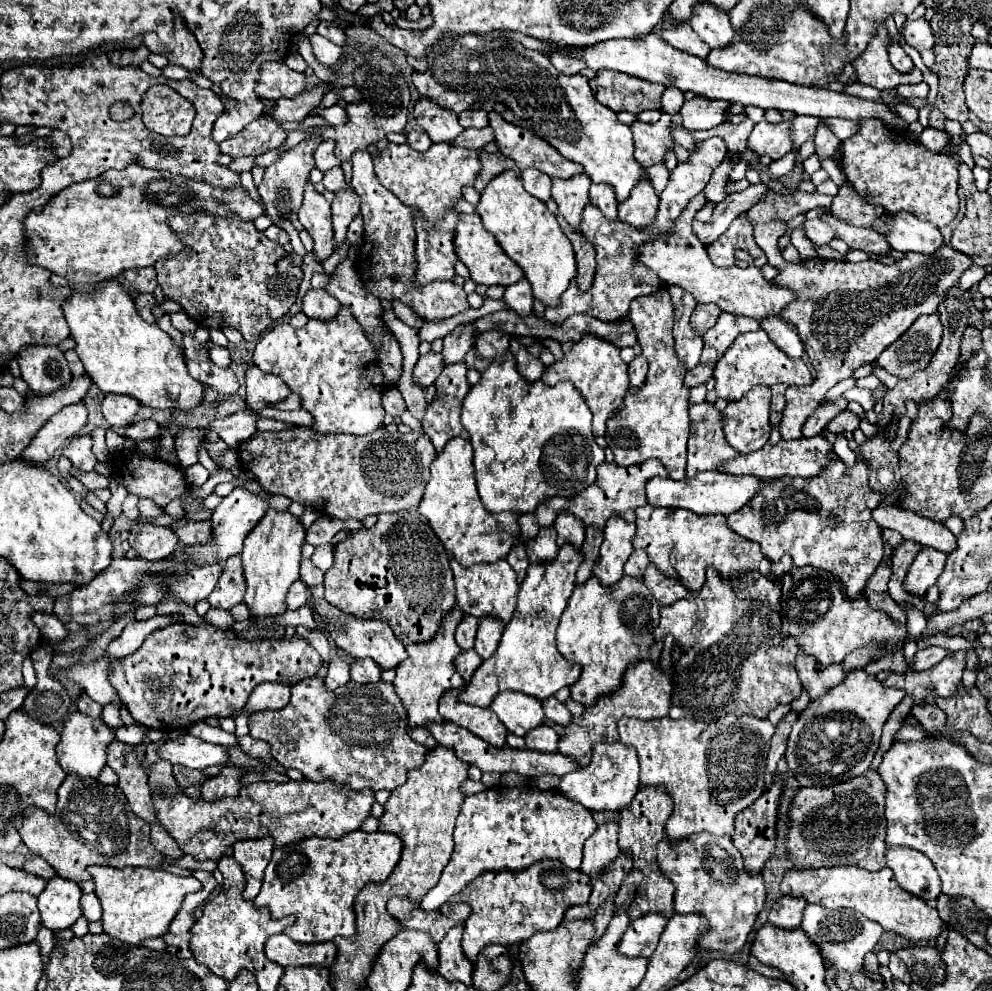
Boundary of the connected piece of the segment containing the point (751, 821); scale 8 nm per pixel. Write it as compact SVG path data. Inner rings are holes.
M778 777L774 785L748 809L736 817L736 829L732 843L744 857L748 871L760 871L764 861L772 855L776 843L776 809L782 783Z

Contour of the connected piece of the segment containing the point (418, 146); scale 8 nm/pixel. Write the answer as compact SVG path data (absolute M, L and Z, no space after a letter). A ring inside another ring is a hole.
M410 131L410 133L406 133L406 135L408 135L408 145L410 145L412 149L416 149L416 151L426 151L426 149L430 149L430 145L432 145L430 137L428 137L424 131Z

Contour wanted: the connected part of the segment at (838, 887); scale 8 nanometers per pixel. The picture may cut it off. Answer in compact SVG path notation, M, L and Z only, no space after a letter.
M852 865L840 867L820 867L820 869L806 869L806 871L788 871L782 879L782 893L790 897L804 897L808 903L818 903L828 909L854 909L862 913L866 919L878 921L886 931L898 933L906 939L936 939L942 933L944 921L940 919L938 911L928 907L926 901L920 897L912 897L904 893L896 879L892 877L892 869L884 867L882 871L864 871Z

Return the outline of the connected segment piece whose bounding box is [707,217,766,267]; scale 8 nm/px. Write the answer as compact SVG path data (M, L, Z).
M742 217L734 219L727 231L707 248L708 256L717 267L734 266L737 250L748 251L756 267L762 267L766 263L764 251L754 241L752 225Z

